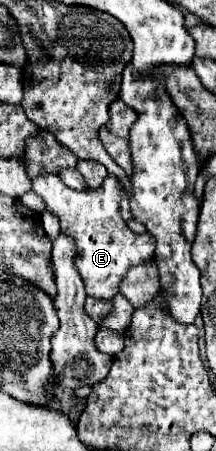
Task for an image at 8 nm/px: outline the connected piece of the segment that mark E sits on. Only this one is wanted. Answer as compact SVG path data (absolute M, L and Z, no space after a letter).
M46 174L46 178L36 176L32 180L32 190L44 198L46 208L52 210L60 218L60 228L64 234L70 234L76 240L78 256L76 268L84 280L86 294L98 300L112 300L118 294L118 286L128 268L148 262L154 256L154 236L148 232L134 234L120 216L120 198L122 188L114 174L104 180L98 190L72 190L62 184L62 180L54 174Z

